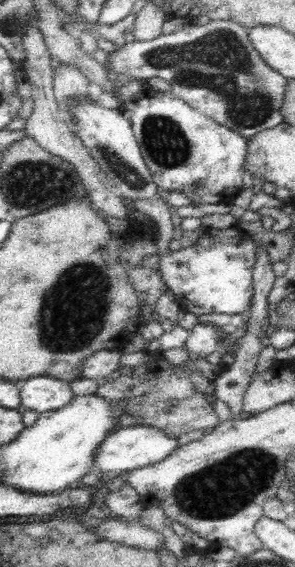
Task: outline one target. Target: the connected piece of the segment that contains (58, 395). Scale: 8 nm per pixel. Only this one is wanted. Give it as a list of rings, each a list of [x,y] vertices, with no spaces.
[[[33,377],[17,382],[21,404],[38,413],[59,410],[74,397],[69,381],[51,377]]]

